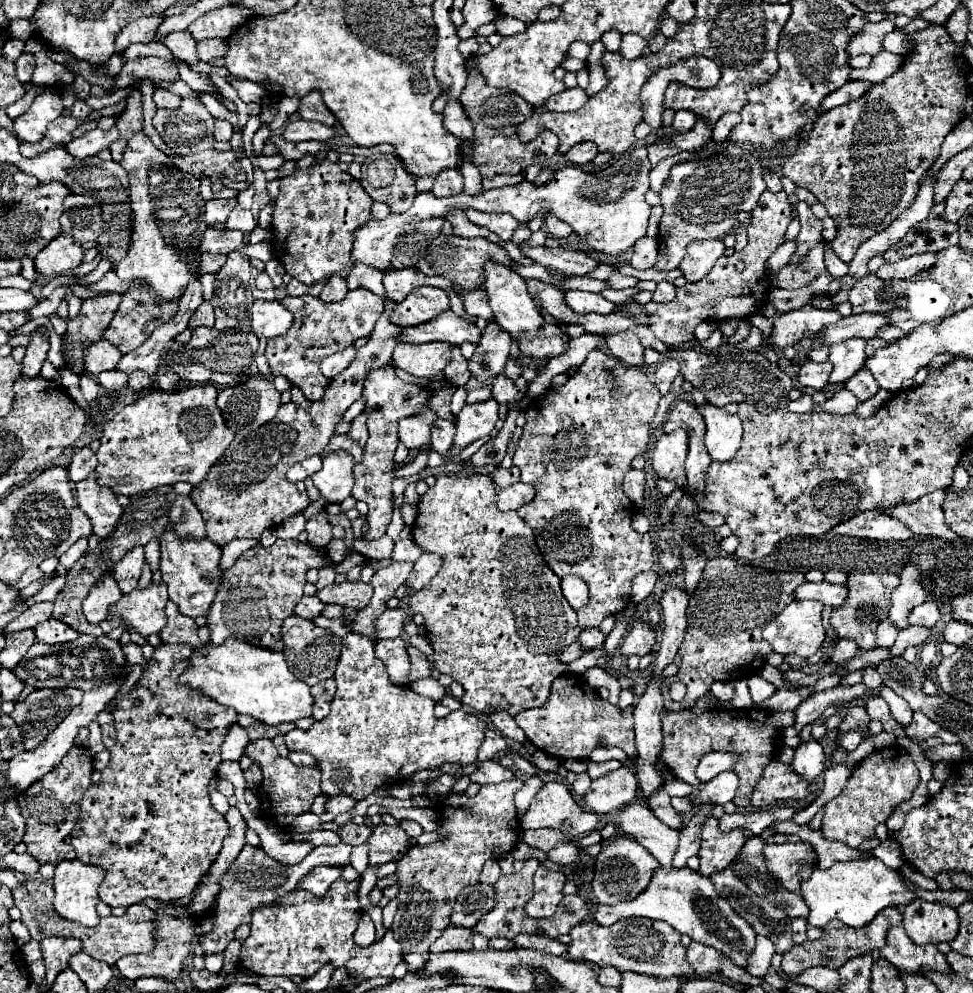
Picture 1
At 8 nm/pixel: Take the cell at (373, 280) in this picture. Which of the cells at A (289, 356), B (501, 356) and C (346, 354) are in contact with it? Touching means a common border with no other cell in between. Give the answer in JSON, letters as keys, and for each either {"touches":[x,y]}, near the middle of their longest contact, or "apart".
{"A":{"touches":[369,290]},"B":"apart","C":"apart"}

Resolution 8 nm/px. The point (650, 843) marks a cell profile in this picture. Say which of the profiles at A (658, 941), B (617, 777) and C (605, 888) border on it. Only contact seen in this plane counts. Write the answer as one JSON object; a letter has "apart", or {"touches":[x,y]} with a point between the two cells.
{"A":"apart","B":{"touches":[624,805]},"C":{"touches":[642,846]}}

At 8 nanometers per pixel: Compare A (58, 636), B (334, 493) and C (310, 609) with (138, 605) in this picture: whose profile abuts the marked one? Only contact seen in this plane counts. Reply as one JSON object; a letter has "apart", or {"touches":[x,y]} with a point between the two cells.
{"A":"apart","B":"apart","C":"apart"}

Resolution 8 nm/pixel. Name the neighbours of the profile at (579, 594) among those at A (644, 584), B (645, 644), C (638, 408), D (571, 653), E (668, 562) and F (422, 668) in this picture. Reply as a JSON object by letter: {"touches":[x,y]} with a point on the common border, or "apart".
{"A":"apart","B":"apart","C":{"touches":[586,586]},"D":"apart","E":"apart","F":"apart"}

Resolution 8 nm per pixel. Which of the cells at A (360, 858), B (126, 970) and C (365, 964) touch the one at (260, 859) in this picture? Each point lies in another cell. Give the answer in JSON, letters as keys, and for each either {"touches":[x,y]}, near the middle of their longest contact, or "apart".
{"A":{"touches":[350,854]},"B":{"touches":[210,931]},"C":{"touches":[268,903]}}

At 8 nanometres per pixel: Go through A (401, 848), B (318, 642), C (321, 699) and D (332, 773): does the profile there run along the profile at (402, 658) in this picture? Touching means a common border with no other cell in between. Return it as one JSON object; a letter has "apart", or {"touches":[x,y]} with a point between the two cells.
{"A":"apart","B":"apart","C":"apart","D":{"touches":[386,668]}}

